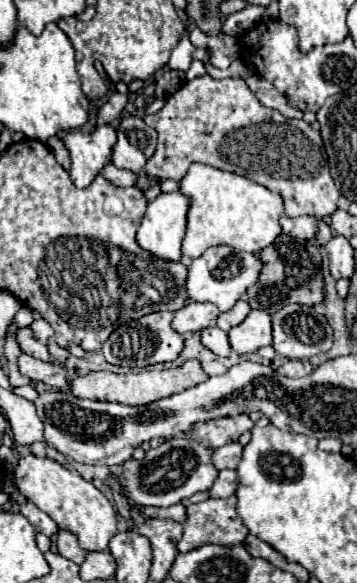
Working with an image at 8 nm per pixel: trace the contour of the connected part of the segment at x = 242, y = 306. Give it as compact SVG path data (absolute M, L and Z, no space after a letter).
M240 299L230 311L220 313L220 317L218 317L218 327L224 329L224 331L230 331L232 327L240 325L240 323L248 317L248 313L250 313L250 305L248 305L248 301Z

